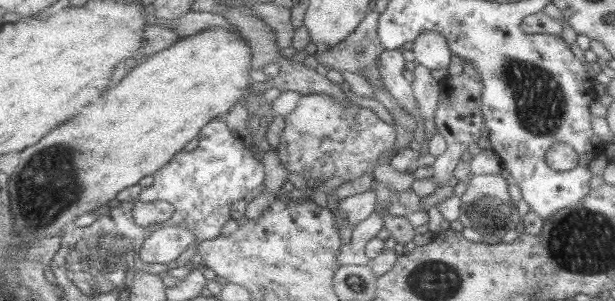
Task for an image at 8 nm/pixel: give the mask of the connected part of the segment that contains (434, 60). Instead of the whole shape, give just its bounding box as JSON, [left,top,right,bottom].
[413,33,455,70]

